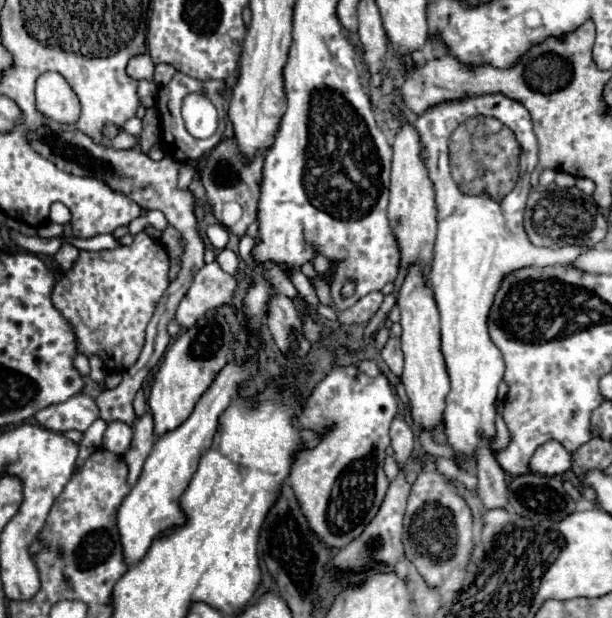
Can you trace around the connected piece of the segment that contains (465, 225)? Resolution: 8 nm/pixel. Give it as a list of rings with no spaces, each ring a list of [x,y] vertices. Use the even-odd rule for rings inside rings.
[[[486,94],[486,96],[478,96],[478,98],[468,98],[468,100],[456,100],[456,102],[446,102],[446,104],[438,104],[434,108],[430,108],[424,116],[420,116],[416,120],[416,130],[422,142],[422,160],[426,162],[430,180],[434,184],[434,194],[436,194],[436,210],[438,210],[438,236],[436,236],[436,246],[434,246],[434,262],[432,262],[432,272],[430,272],[430,288],[434,292],[434,300],[440,312],[440,324],[442,324],[442,352],[446,358],[446,368],[450,374],[450,394],[446,398],[446,410],[444,410],[444,428],[446,428],[446,436],[450,446],[462,456],[466,454],[468,460],[458,458],[460,468],[468,468],[468,464],[474,462],[474,450],[482,444],[480,436],[494,436],[494,418],[496,418],[496,390],[498,384],[504,376],[504,358],[500,354],[500,350],[492,344],[490,336],[488,336],[488,312],[490,306],[494,302],[494,294],[502,282],[502,278],[518,268],[524,266],[548,266],[548,264],[556,264],[556,262],[574,262],[580,254],[588,252],[588,246],[564,246],[558,250],[550,250],[550,248],[536,248],[524,232],[524,206],[526,206],[526,198],[530,194],[530,172],[534,170],[534,166],[538,164],[538,142],[536,136],[532,132],[532,120],[528,110],[520,104],[514,102],[502,94]],[[476,116],[490,116],[498,118],[500,122],[504,122],[518,138],[518,142],[522,144],[522,154],[520,154],[520,180],[516,184],[516,188],[502,198],[500,202],[494,202],[488,194],[482,196],[468,196],[462,194],[458,190],[458,186],[454,184],[452,176],[450,176],[449,165],[449,149],[448,142],[450,134],[454,132],[456,126],[460,126],[466,118]]]

